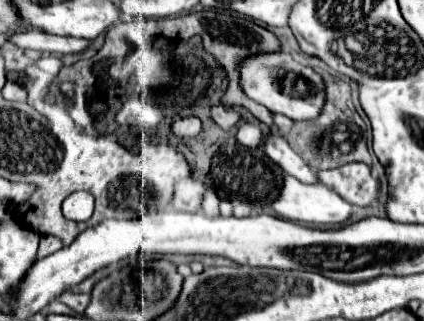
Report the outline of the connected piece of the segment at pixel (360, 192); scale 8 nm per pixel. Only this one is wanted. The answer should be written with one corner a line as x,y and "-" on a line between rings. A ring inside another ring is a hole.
347,163
337,169
319,171
319,181
335,189
345,201
357,207
369,207
379,197
379,181
371,177
365,163

